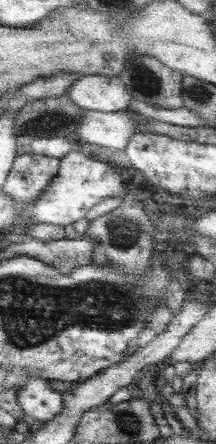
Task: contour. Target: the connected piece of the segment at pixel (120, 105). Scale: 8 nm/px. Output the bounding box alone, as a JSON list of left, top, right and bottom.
[68,76,133,112]

